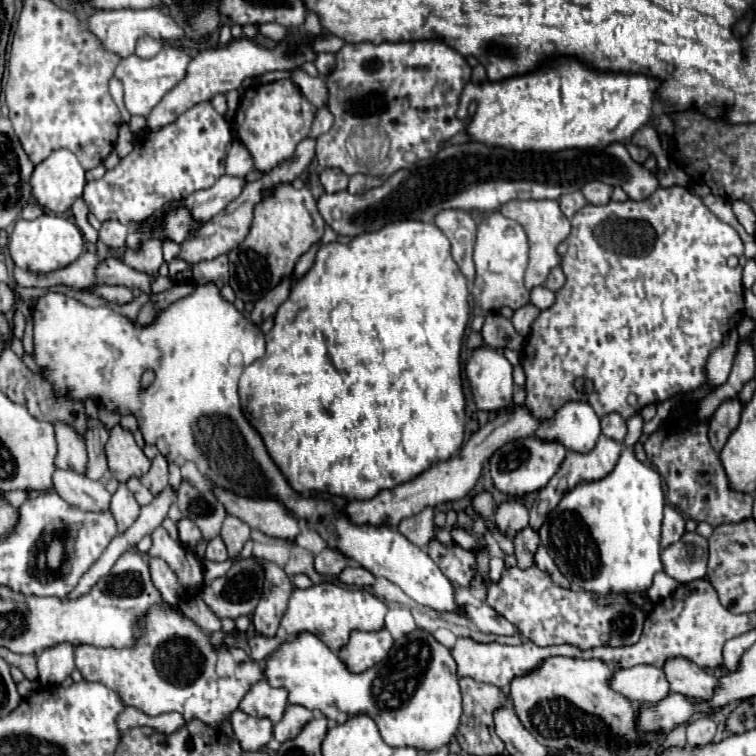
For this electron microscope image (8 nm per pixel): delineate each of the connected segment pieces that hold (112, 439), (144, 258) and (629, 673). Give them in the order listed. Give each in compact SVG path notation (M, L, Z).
M115 426L109 434L109 444L105 444L105 454L109 462L109 470L119 482L127 482L129 478L143 476L151 460L143 454L143 450L135 444L133 434Z
M145 240L137 252L133 248L125 250L123 262L135 270L143 272L157 272L163 264L163 252L161 252L161 240Z
M657 666L617 668L613 672L613 680L609 680L609 688L621 692L627 700L649 704L655 704L669 694L669 682Z

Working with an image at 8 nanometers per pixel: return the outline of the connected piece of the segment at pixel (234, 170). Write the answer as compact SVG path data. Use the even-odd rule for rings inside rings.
M237 138L231 142L225 168L229 176L241 176L241 178L253 170L253 158L249 156L249 150Z

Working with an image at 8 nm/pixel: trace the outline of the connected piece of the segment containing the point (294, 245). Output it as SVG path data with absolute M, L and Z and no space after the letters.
M277 184L271 192L263 192L261 202L255 206L253 224L247 238L229 256L229 286L235 290L237 298L243 302L257 302L261 296L273 290L283 276L293 272L299 256L305 254L311 244L321 240L323 228L325 222L317 212L317 200L307 186L295 190L291 184Z

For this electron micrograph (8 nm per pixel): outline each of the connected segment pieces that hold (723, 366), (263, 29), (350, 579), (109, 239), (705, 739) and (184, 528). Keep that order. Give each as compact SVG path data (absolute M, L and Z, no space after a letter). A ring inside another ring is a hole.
M733 330L725 338L723 346L709 356L707 360L707 384L709 386L721 386L727 382L731 366L733 366L733 358L737 352L737 342L739 342L739 336L737 336L737 330Z
M263 24L259 26L259 32L269 40L283 40L287 36L287 28L281 28L281 24Z
M349 566L349 568L345 568L341 574L339 574L339 580L343 582L343 584L355 584L355 586L373 586L375 584L375 576L369 572L369 570L365 570L365 568L361 568L361 566Z
M105 220L99 230L99 240L103 240L103 244L115 250L115 248L125 246L127 234L129 234L129 226L121 224L119 220Z
M697 718L687 724L687 744L689 746L705 746L715 738L715 722L711 718Z
M183 518L183 520L177 524L177 528L179 528L181 544L187 546L189 550L193 550L195 544L201 540L201 530L199 530L191 520L187 520L187 518Z

